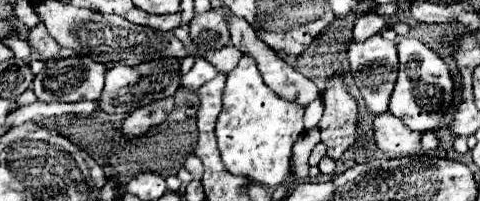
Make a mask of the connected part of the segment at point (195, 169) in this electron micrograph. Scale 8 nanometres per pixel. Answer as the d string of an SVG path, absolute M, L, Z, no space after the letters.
M194 154L189 155L184 163L184 167L193 175L194 179L201 180L204 172L204 166L197 156Z

